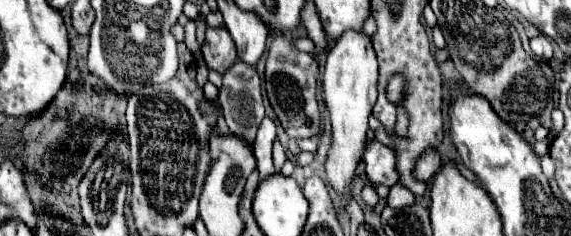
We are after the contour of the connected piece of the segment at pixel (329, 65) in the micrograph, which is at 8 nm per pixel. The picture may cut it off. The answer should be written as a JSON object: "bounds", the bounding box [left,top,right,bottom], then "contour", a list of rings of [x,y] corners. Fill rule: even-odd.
{"bounds":[323,31,377,197],"contour":[[[347,31],[347,35],[333,45],[323,67],[323,89],[331,117],[331,149],[325,161],[327,181],[339,197],[351,197],[353,175],[363,161],[367,145],[367,119],[377,99],[377,59],[365,33]]]}

